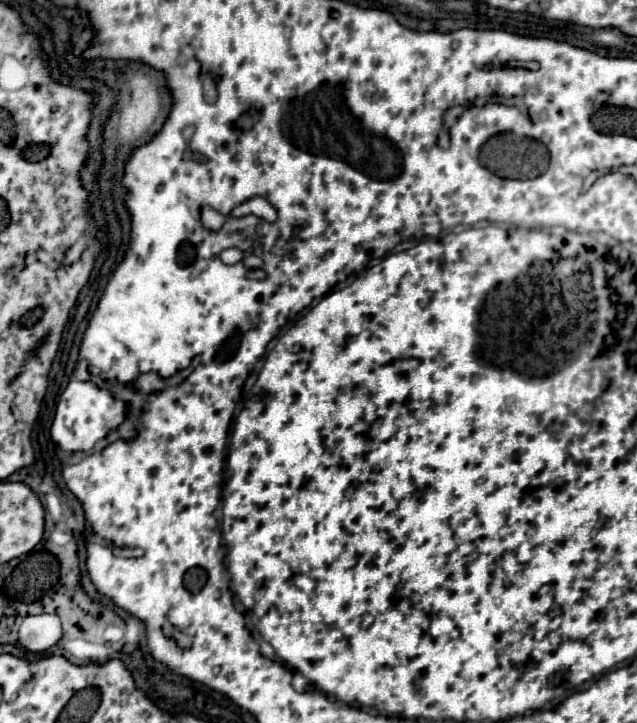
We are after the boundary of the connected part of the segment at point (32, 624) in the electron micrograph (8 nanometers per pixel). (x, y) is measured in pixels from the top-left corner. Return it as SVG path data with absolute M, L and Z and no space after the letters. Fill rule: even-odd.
M55 614L29 616L19 626L19 644L29 652L45 652L61 638L61 620Z

